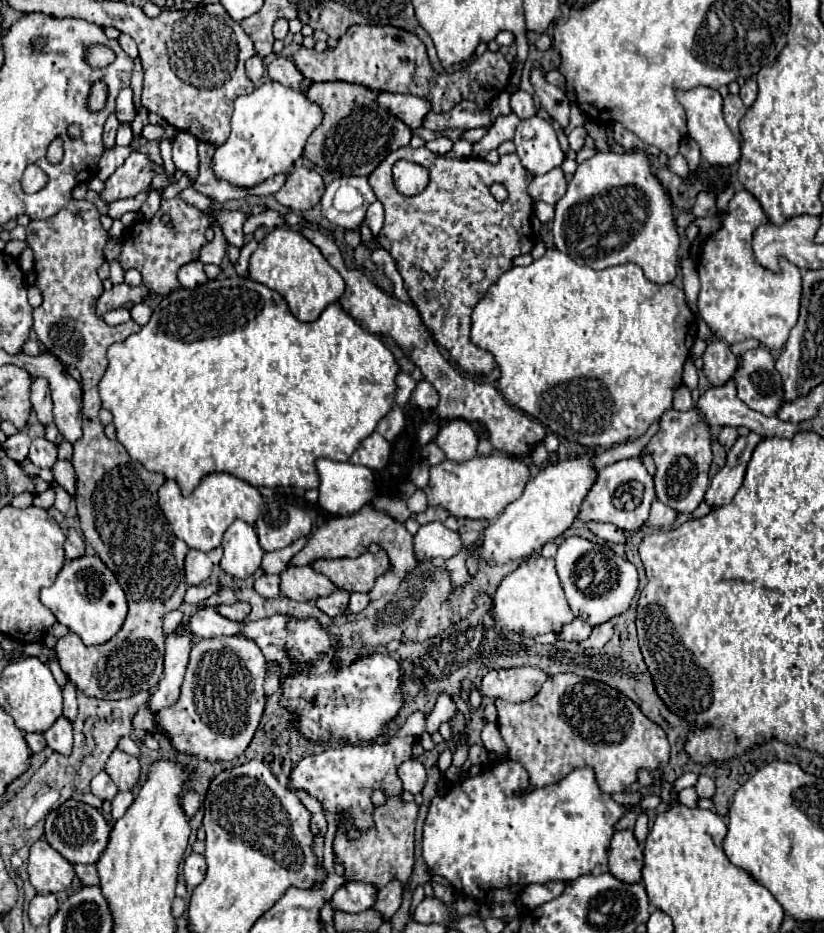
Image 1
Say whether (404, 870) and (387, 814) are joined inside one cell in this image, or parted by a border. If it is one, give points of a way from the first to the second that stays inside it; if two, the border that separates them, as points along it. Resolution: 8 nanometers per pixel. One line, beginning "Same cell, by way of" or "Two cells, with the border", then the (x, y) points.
Same cell, by way of (396, 866), (383, 829)

